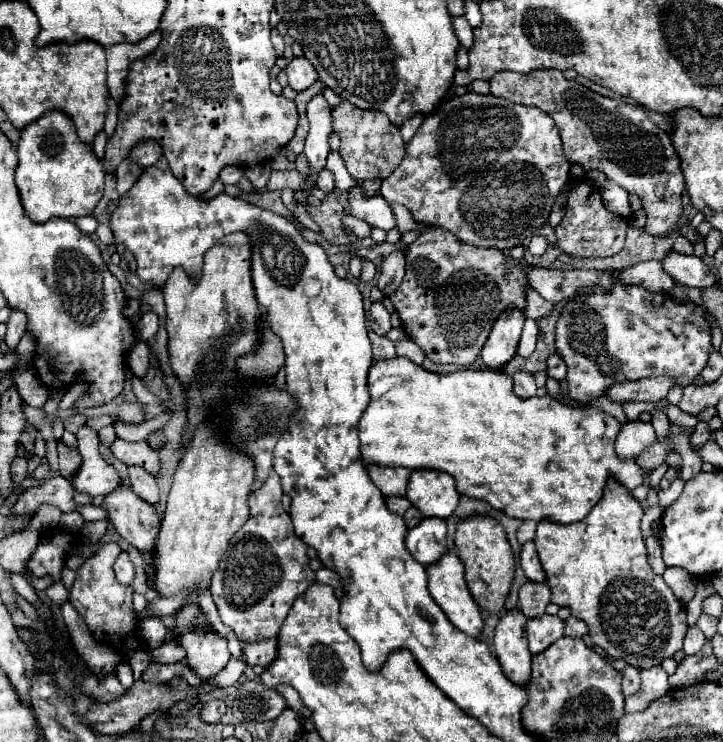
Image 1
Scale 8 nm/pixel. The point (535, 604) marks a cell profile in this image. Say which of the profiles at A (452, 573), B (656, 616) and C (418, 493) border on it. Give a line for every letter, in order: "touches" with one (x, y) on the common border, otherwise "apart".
A: apart
B: touches (550, 590)
C: apart

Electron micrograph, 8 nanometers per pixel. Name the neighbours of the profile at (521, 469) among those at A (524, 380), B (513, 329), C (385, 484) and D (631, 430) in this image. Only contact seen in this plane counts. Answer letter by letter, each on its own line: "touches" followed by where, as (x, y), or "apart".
A: touches (517, 394)
B: touches (492, 368)
C: touches (390, 466)
D: touches (615, 450)

